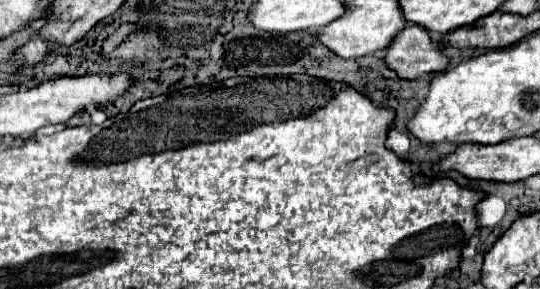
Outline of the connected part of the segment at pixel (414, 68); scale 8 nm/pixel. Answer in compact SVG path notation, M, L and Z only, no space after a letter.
M405 25L387 47L385 65L401 79L415 79L425 73L443 71L449 63L441 55L441 45L429 39L429 33L419 25Z

